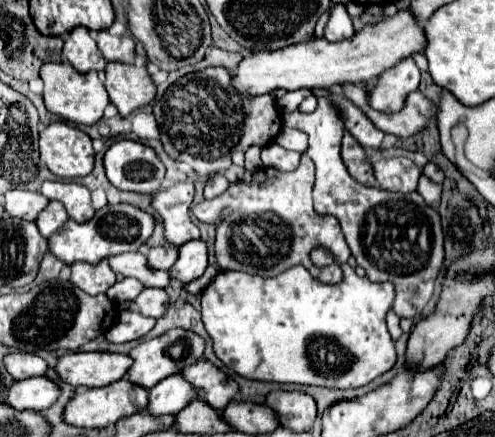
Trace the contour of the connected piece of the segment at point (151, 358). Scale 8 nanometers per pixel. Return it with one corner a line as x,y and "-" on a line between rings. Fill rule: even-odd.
181,328
169,330
159,338
137,344
129,352
129,356
133,358
133,366
127,370
127,380
137,384
137,386
143,386
145,390
149,390
157,382
161,382
163,378
167,378
171,374
179,374
185,366
197,362
203,356
203,350
205,350
205,340
201,336
191,334
189,330
181,330

